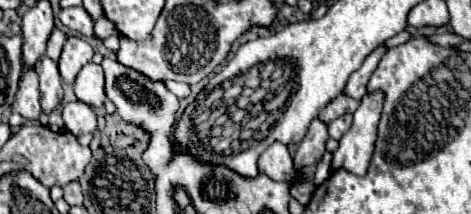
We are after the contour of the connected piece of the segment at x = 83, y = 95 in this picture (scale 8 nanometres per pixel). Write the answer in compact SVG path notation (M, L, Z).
M87 63L81 69L81 73L77 75L77 81L75 81L73 87L75 87L77 99L87 103L93 109L101 107L107 101L105 99L105 79L103 79L101 65Z

